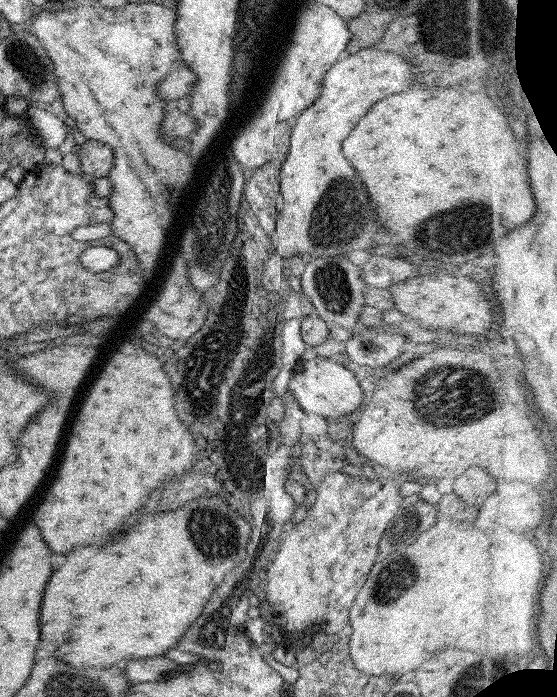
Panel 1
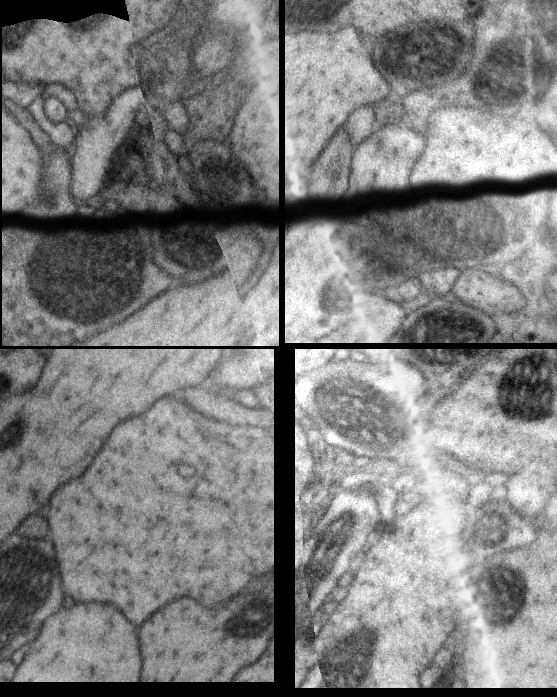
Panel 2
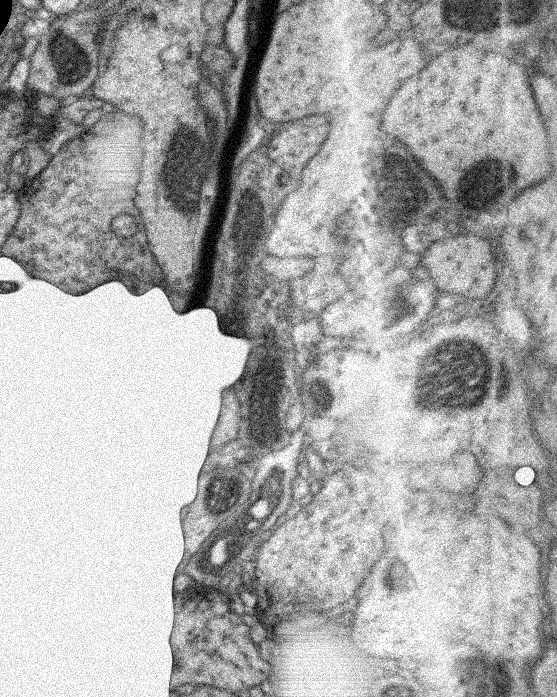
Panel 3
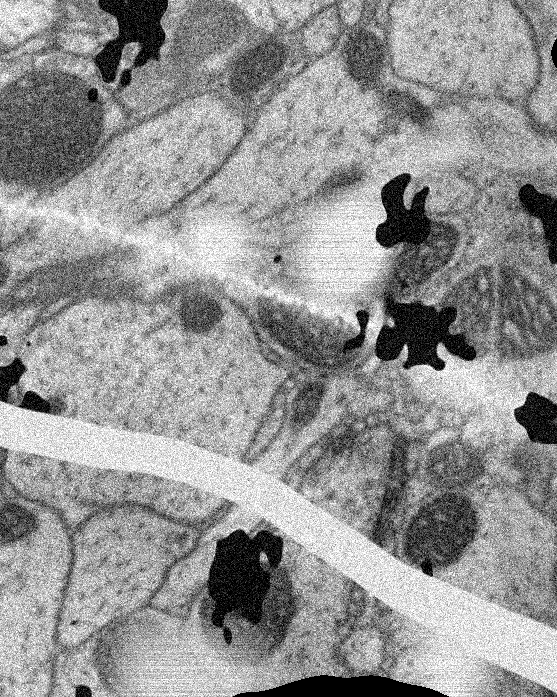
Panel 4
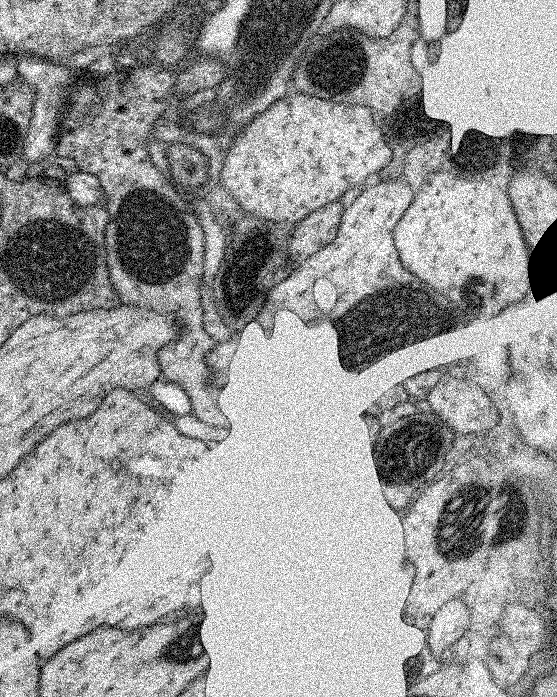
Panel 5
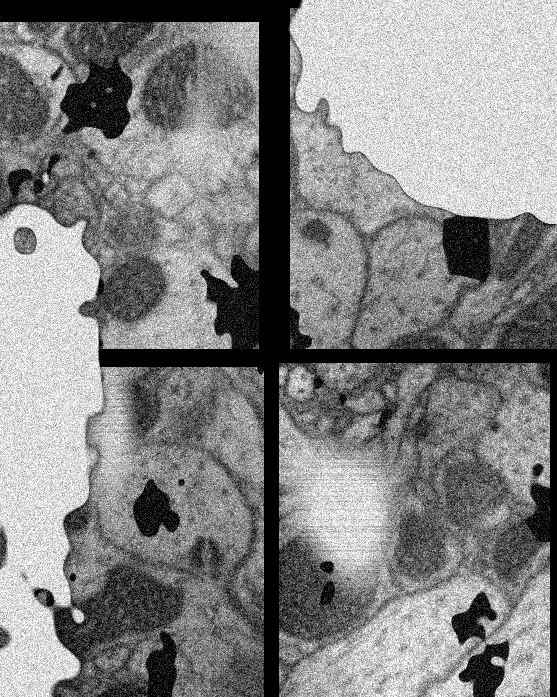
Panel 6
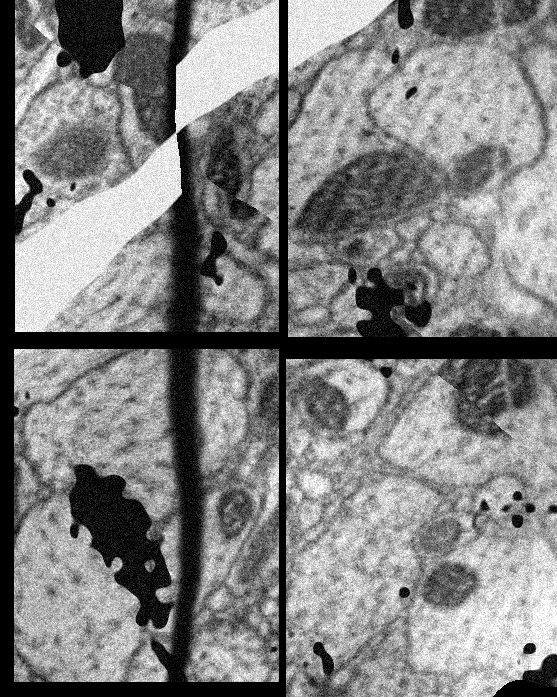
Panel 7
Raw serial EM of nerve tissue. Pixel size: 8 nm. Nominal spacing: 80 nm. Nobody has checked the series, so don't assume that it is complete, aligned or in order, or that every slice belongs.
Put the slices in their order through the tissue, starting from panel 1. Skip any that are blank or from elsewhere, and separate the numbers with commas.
1, 3, 7, 5, 2, 6, 4

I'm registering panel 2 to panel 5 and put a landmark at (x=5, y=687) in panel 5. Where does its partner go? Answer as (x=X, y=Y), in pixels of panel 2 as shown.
(x=107, y=656)

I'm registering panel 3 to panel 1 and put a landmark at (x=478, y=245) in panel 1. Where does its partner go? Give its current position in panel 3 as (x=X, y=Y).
(x=491, y=207)

